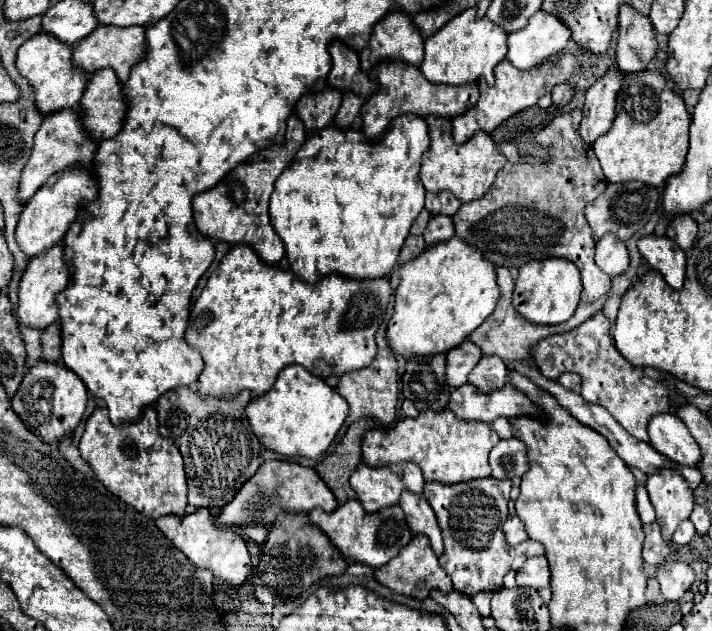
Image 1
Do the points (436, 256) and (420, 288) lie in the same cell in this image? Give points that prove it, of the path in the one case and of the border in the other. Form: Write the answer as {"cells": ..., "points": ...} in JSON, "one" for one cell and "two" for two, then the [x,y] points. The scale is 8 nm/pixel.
{"cells":"one","points":[[427,275]]}

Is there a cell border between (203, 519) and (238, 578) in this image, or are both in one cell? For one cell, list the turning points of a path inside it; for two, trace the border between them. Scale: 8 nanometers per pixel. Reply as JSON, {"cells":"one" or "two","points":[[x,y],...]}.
{"cells":"one","points":[[218,550]]}

